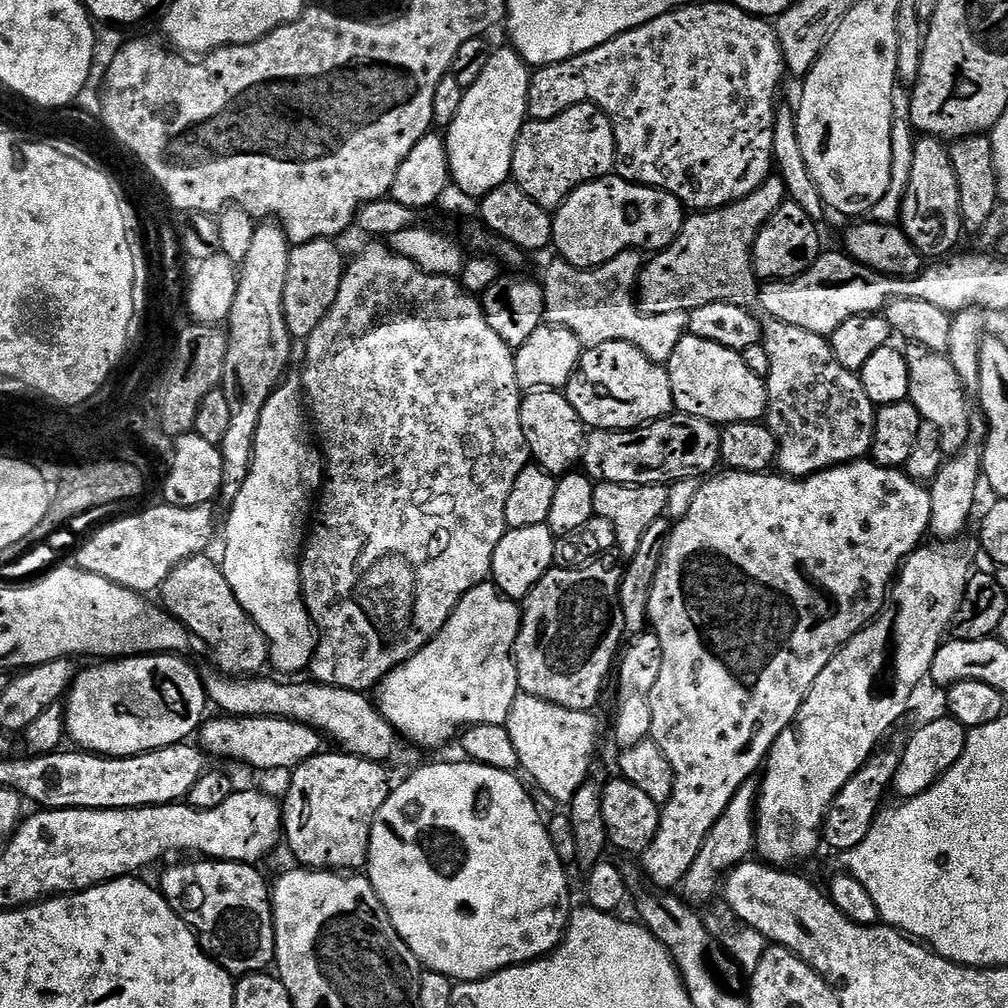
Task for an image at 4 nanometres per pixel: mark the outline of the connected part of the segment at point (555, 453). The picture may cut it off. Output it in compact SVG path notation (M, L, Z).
M560 390L529 392L520 401L522 434L528 443L528 455L551 476L557 478L573 471L584 455L586 425L578 418L578 410L570 406L567 395Z

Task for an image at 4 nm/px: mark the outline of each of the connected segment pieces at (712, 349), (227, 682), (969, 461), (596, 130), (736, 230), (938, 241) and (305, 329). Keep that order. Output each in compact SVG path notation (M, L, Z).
M685 334L674 354L670 354L666 367L677 413L706 418L721 426L734 422L754 424L768 415L765 377L752 373L741 353L718 346L718 342L706 342L706 338Z
M211 671L203 673L204 690L209 701L220 707L217 709L221 713L230 716L281 716L287 720L297 720L316 729L331 743L333 740L336 743L333 745L339 746L348 755L366 758L376 764L400 764L403 760L412 764L408 766L421 763L421 749L405 743L400 733L394 730L394 726L390 726L387 718L365 693L329 684L279 684L276 680L237 678Z
M980 410L973 411L968 444L945 459L938 474L927 485L930 494L929 533L940 542L956 542L968 528L968 519L976 508L976 495L982 488L984 474L984 444L988 441L988 422Z
M573 104L549 120L529 119L525 123L514 146L511 179L526 195L534 198L538 206L555 210L575 188L609 175L615 169L616 162L616 139L610 118L594 104Z
M773 174L767 182L758 186L749 196L734 201L721 208L711 208L709 212L696 212L684 222L684 229L674 238L674 242L663 252L657 252L652 260L643 265L638 273L634 289L641 310L647 316L674 314L675 312L693 312L698 306L710 306L710 302L726 302L734 306L752 310L757 307L760 298L761 281L752 268L752 247L756 233L784 204L786 193L779 175Z
M921 135L915 141L898 226L921 257L944 258L957 251L956 243L964 232L958 206L958 180L954 178L954 166L948 157L945 141L937 140L935 136Z
M335 239L315 240L295 245L292 248L290 262L286 266L286 286L282 290L282 310L293 341L307 342L310 334L314 334L314 330L318 330L318 322L322 322L322 318L326 318L330 306L334 306L334 298L338 298L338 290L342 286L342 278L346 271L346 256L344 260L343 254L340 253L340 248L336 244L339 243Z

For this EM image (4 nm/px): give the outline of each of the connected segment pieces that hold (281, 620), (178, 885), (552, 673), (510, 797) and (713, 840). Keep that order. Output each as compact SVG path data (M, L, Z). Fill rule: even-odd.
M285 379L272 391L266 406L262 406L262 418L259 419L258 434L254 440L250 474L240 493L231 501L228 525L225 528L223 525L222 528L222 567L226 582L230 582L230 590L234 590L234 598L238 598L242 610L250 614L258 630L262 630L262 634L268 639L271 667L276 667L280 672L300 672L303 668L305 671L316 655L318 636L308 614L308 607L304 604L304 591L300 589L300 565L297 561L302 555L302 545L306 540L304 512L313 511L314 501L324 483L324 469L321 449L314 443L314 436L310 431L301 381Z
M196 858L193 860L196 860L193 864L176 864L169 872L161 874L158 891L164 895L168 905L192 927L193 932L196 933L200 941L200 947L203 948L216 963L222 965L224 969L232 973L233 977L239 978L248 976L251 972L262 972L271 969L276 959L276 927L274 926L274 918L272 917L270 884L269 881L264 881L263 874L259 872L261 869L251 864L239 864L233 860L210 860L207 858Z
M593 562L587 568L557 568L553 566L534 586L534 590L523 601L522 615L520 618L520 632L516 635L516 646L514 649L514 659L516 662L516 673L520 683L520 692L526 695L533 695L534 698L544 699L546 702L565 707L566 710L592 712L595 704L599 702L600 695L604 692L604 683L608 680L608 675L613 675L614 665L618 660L618 649L621 647L620 636L622 628L618 620L618 609L620 607L620 577L621 569L611 568L608 562Z
M428 764L417 767L400 785L389 791L382 810L372 823L370 846L368 847L368 863L366 875L374 886L382 906L388 911L390 922L394 930L406 942L406 946L421 965L429 972L446 974L454 982L469 980L484 980L504 968L512 968L515 964L528 964L531 960L538 960L548 955L560 945L564 939L564 931L568 928L570 907L568 908L568 876L566 865L554 854L554 845L550 843L550 834L545 817L540 817L536 804L530 793L524 789L519 775L502 770L494 770L485 764Z
M755 779L738 786L738 794L730 798L730 806L722 810L722 818L714 822L714 830L710 830L710 834L706 834L706 838L700 843L698 858L694 858L694 866L690 866L682 881L682 896L689 904L701 906L700 904L715 896L717 899L728 871L737 868L753 855L756 846L756 798L759 795L760 786Z

